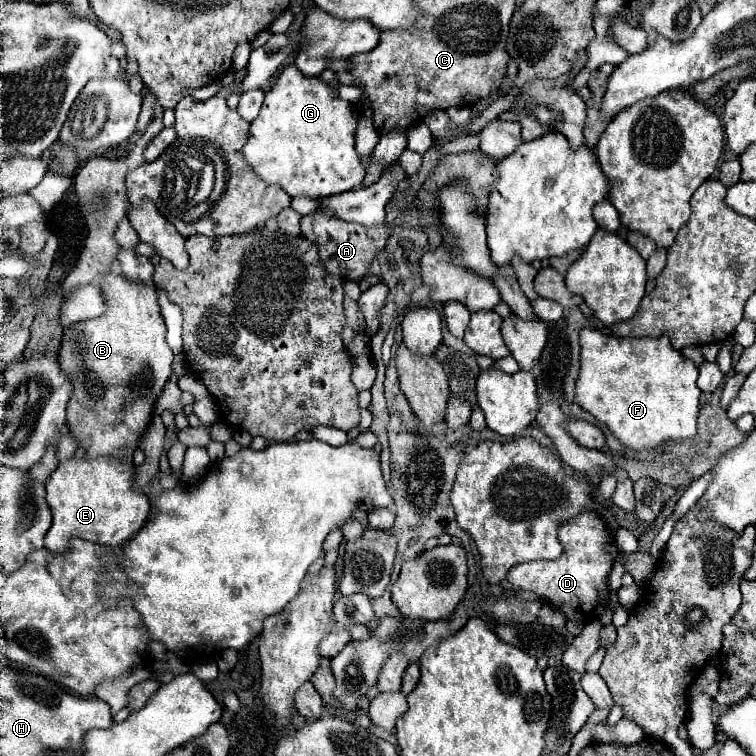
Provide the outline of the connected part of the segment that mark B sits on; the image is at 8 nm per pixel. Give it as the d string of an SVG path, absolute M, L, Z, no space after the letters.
M106 272L100 276L100 288L104 294L106 312L98 318L66 328L60 348L60 364L74 386L72 400L68 402L66 410L66 422L78 444L86 448L88 458L120 454L126 448L136 448L138 438L144 434L150 422L152 406L160 396L168 376L172 374L174 360L174 354L166 344L166 322L162 318L154 282L132 282L122 274L114 276Z

